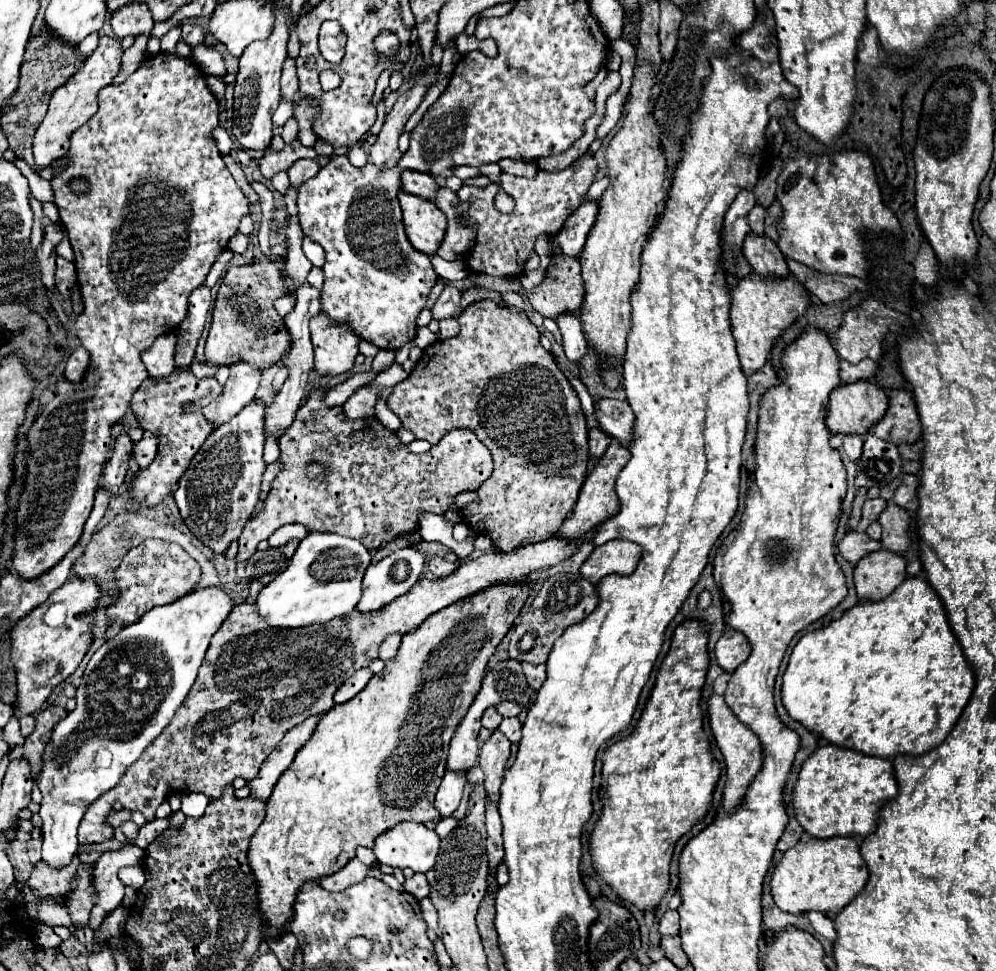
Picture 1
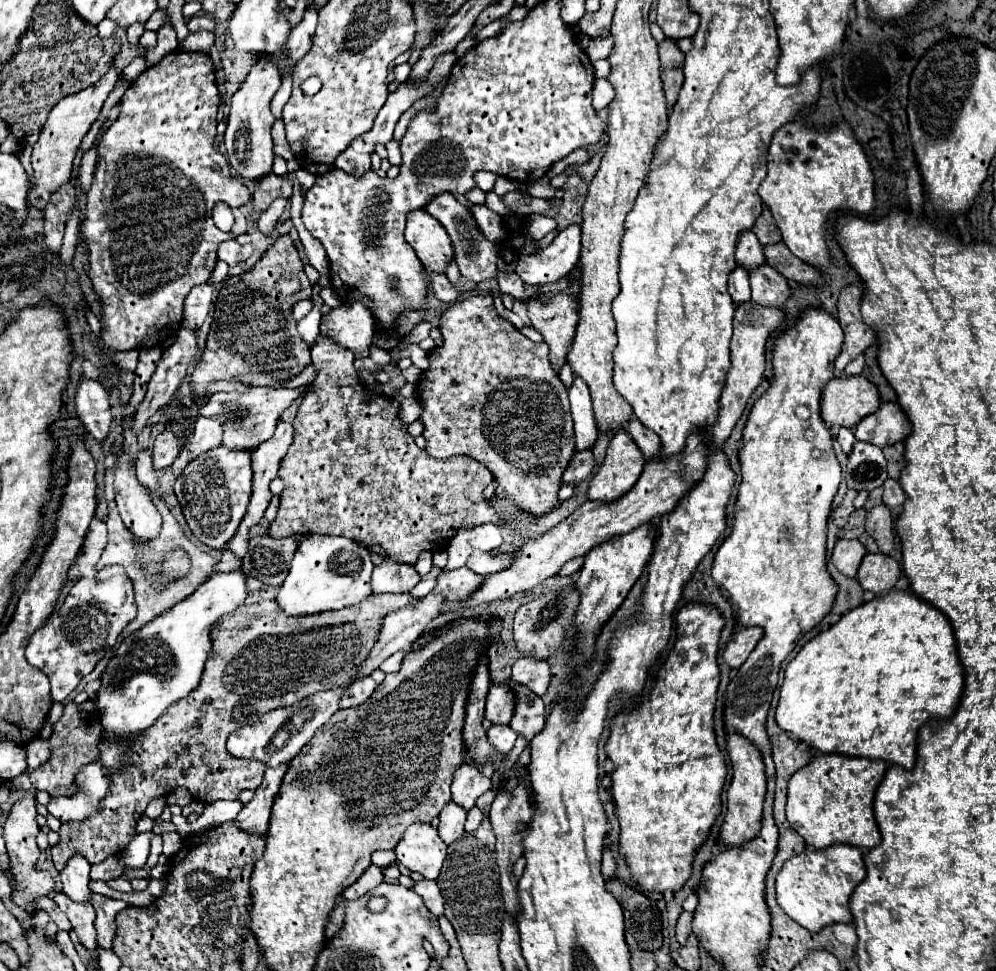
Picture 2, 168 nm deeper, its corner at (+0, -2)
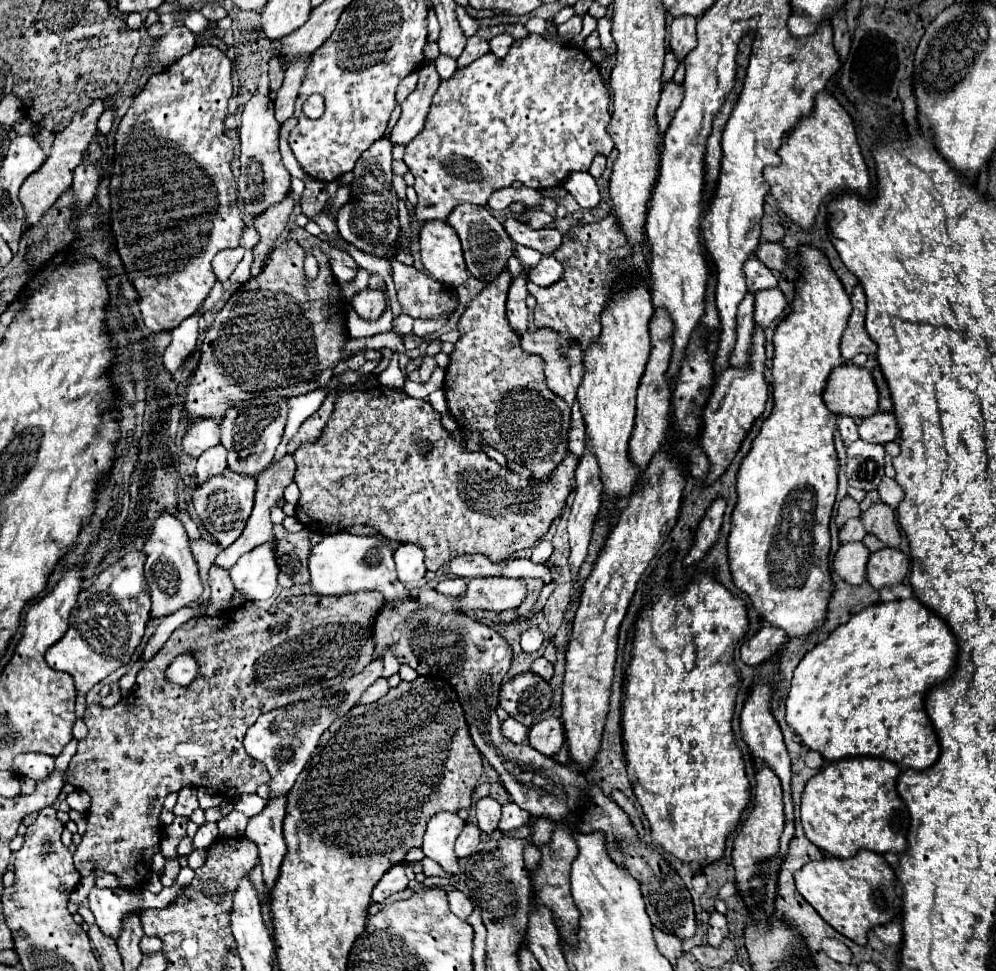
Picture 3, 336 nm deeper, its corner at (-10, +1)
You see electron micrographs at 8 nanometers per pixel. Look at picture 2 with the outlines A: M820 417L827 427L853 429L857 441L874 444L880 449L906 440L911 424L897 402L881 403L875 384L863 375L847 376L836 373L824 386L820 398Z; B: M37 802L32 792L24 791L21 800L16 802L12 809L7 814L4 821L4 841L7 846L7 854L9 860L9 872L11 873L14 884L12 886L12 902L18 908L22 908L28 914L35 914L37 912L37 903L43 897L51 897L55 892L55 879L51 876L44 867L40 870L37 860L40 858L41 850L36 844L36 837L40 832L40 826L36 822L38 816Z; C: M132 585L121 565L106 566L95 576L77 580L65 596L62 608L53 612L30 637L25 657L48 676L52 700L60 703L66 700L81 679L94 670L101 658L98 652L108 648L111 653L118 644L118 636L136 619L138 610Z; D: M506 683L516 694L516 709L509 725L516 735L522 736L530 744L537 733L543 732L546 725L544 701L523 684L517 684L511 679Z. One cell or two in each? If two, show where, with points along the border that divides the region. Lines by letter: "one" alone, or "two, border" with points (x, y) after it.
A: two, border (880, 402), (874, 411), (865, 415), (852, 428)
B: one
C: one
D: one

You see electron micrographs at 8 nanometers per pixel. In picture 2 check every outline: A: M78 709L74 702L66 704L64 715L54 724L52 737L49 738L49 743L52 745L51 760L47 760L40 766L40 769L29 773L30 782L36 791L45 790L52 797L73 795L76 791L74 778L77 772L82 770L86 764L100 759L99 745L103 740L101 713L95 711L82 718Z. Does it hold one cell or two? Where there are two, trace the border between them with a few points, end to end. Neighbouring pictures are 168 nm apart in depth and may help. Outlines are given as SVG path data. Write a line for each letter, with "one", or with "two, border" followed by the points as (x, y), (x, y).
A: one

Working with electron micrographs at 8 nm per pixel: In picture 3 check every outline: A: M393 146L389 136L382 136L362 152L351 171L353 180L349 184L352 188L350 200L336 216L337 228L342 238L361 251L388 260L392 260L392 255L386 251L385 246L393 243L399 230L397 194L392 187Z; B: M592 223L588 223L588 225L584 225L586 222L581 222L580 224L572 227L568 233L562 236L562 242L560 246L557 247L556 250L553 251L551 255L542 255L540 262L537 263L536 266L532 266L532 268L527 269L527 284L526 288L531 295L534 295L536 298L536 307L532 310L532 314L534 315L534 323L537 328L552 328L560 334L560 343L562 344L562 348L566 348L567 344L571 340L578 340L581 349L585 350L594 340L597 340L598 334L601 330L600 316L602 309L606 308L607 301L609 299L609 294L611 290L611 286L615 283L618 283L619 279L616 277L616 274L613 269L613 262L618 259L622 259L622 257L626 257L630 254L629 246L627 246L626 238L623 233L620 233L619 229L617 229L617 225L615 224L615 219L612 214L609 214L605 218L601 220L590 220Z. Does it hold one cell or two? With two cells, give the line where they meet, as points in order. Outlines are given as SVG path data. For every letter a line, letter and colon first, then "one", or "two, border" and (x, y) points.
A: one
B: two, border (554, 253), (562, 264), (562, 275), (557, 280), (547, 286), (541, 286), (527, 279)

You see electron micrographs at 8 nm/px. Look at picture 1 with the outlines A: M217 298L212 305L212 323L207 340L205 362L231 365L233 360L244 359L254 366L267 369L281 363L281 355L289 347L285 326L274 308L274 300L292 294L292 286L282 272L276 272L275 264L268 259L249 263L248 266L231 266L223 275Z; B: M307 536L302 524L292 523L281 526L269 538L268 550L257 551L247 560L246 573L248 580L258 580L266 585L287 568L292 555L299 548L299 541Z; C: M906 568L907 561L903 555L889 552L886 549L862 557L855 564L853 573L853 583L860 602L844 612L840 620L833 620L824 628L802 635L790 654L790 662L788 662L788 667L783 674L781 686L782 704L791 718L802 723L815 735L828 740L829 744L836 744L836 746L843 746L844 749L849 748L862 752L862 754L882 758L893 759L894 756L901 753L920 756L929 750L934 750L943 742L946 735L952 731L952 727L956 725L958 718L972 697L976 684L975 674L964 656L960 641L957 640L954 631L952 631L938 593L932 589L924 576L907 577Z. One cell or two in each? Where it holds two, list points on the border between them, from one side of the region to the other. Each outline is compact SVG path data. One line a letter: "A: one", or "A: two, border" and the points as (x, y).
A: one
B: two, border (299, 540), (293, 538), (279, 546), (271, 547)
C: two, border (906, 576), (896, 589), (887, 596), (879, 600), (860, 601)

